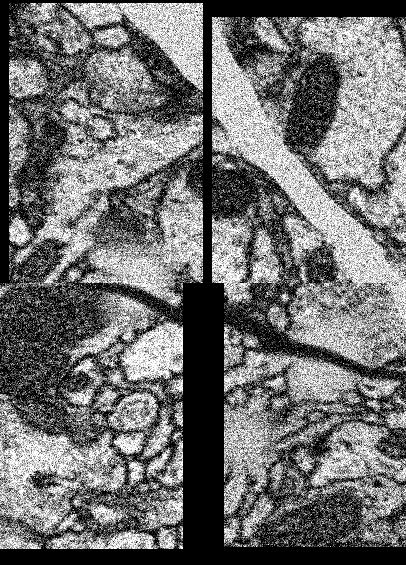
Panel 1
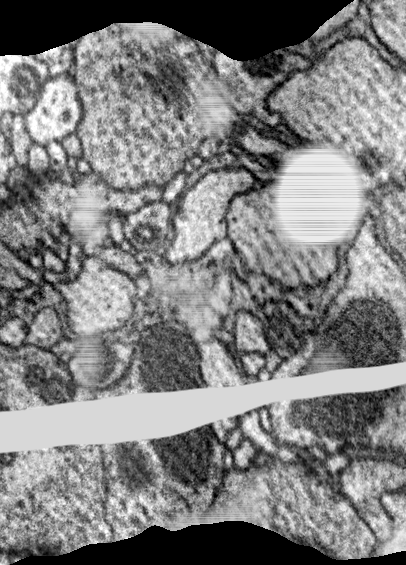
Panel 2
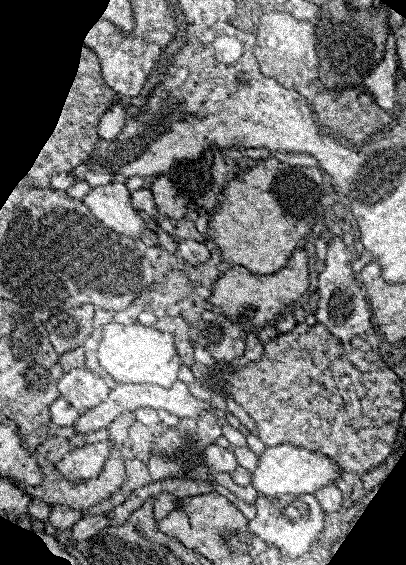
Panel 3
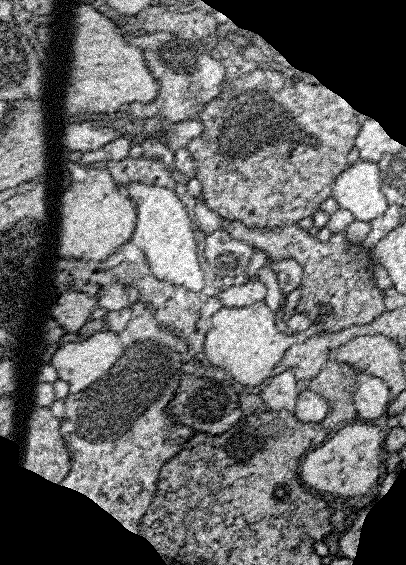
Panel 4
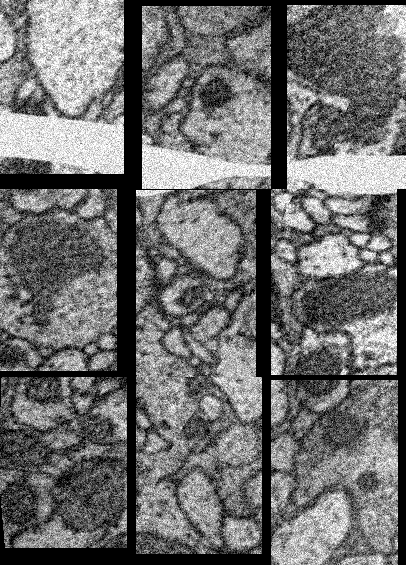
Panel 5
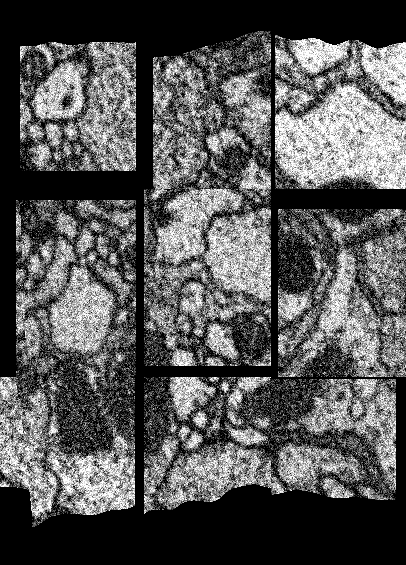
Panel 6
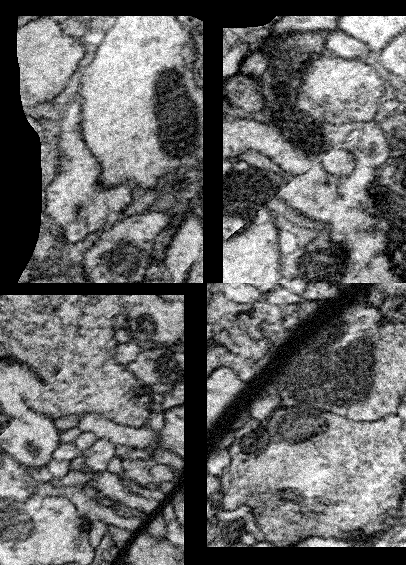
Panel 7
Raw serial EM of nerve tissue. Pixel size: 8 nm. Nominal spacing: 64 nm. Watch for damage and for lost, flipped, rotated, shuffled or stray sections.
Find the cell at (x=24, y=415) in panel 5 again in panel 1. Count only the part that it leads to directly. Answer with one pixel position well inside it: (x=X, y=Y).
(x=399, y=414)

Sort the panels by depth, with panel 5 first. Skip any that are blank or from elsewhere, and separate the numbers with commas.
5, 4, 2, 6, 3, 1, 7

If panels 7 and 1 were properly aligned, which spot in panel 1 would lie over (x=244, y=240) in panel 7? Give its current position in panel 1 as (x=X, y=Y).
(x=197, y=205)

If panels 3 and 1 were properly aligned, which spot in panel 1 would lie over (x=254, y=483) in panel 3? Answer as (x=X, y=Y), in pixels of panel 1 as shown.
(x=366, y=397)

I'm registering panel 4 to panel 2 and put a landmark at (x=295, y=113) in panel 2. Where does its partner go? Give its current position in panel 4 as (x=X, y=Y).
(x=115, y=92)

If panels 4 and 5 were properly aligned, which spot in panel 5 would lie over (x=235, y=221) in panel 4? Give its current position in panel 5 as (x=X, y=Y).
(x=151, y=287)

